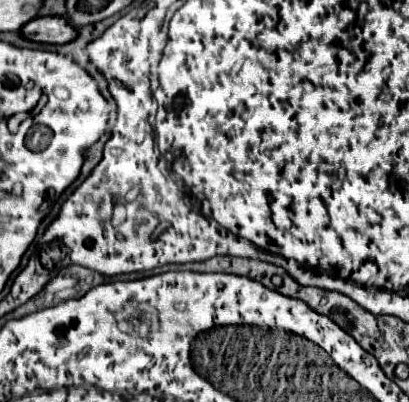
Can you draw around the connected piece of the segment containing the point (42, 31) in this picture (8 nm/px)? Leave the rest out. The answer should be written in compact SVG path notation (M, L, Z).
M61 16L33 18L21 28L21 32L29 40L45 44L67 44L77 38L77 28L69 26L69 22Z

